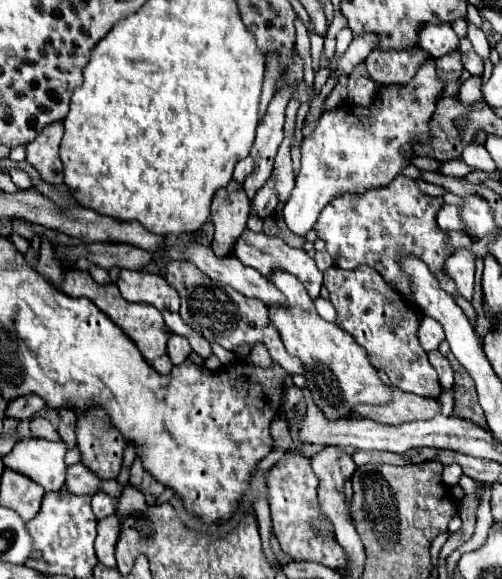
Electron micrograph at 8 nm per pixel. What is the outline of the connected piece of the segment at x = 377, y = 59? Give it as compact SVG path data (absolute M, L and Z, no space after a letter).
M374 49L366 57L366 67L370 77L376 83L408 83L412 75L416 75L418 67L426 61L428 53L422 49L410 49L410 51L380 51Z

